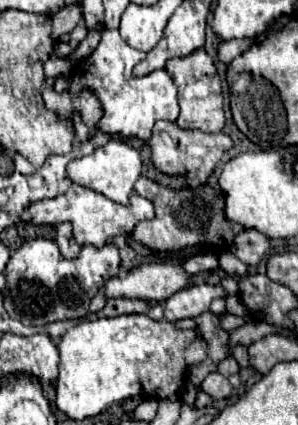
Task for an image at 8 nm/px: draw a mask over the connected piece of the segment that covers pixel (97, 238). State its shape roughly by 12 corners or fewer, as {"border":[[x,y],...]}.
{"border":[[71,184],[29,206],[33,224],[73,224],[79,246],[105,246],[155,218],[131,194],[121,206]]}

